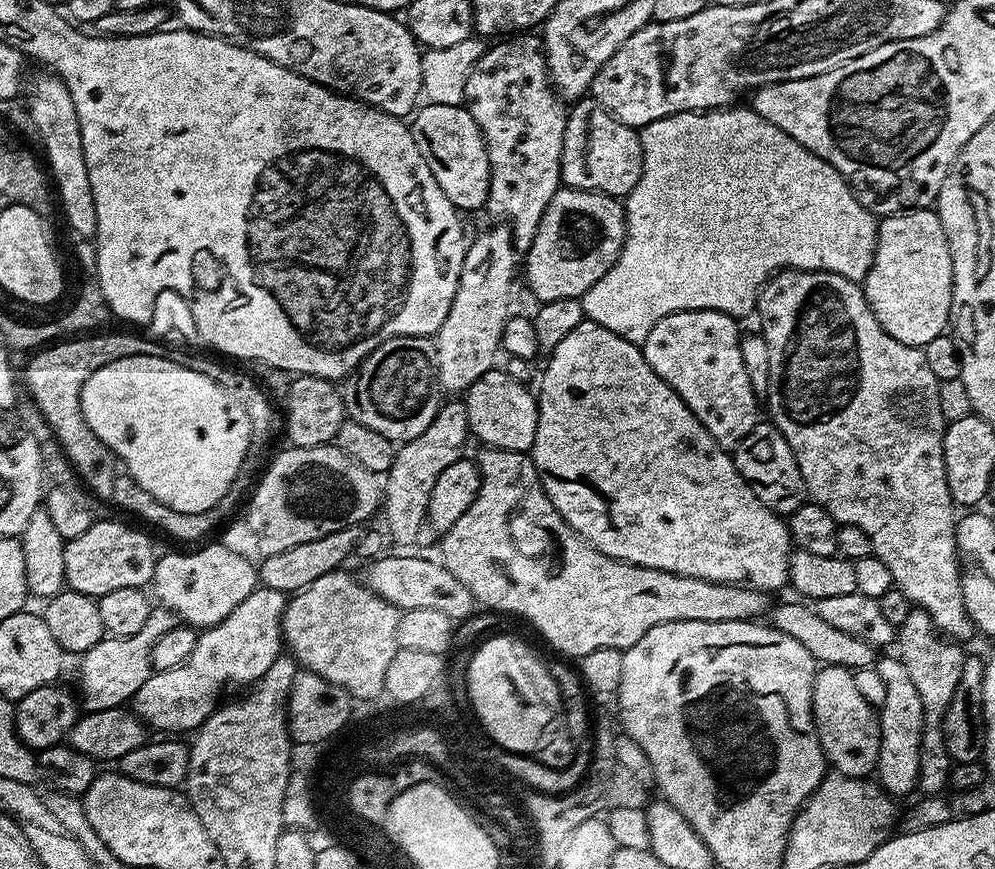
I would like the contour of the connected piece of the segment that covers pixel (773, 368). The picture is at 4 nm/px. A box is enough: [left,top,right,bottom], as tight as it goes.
[758,270,974,642]

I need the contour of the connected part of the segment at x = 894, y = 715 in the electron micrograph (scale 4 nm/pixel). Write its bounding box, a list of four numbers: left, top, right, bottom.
[875,658,924,798]

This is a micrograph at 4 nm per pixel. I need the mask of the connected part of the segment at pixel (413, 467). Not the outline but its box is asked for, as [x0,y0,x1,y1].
[382,398,470,544]

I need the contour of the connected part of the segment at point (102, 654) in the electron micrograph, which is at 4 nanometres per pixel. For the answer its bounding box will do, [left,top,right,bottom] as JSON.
[80,607,178,712]

